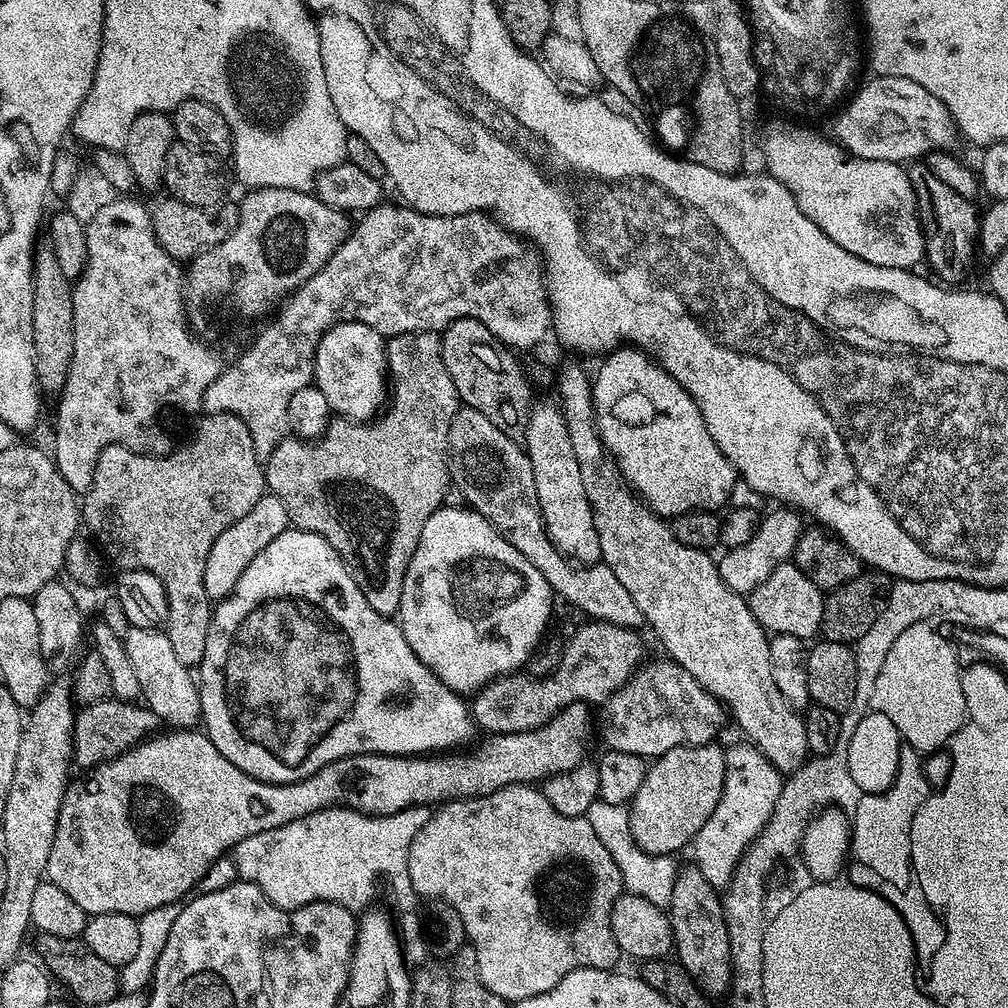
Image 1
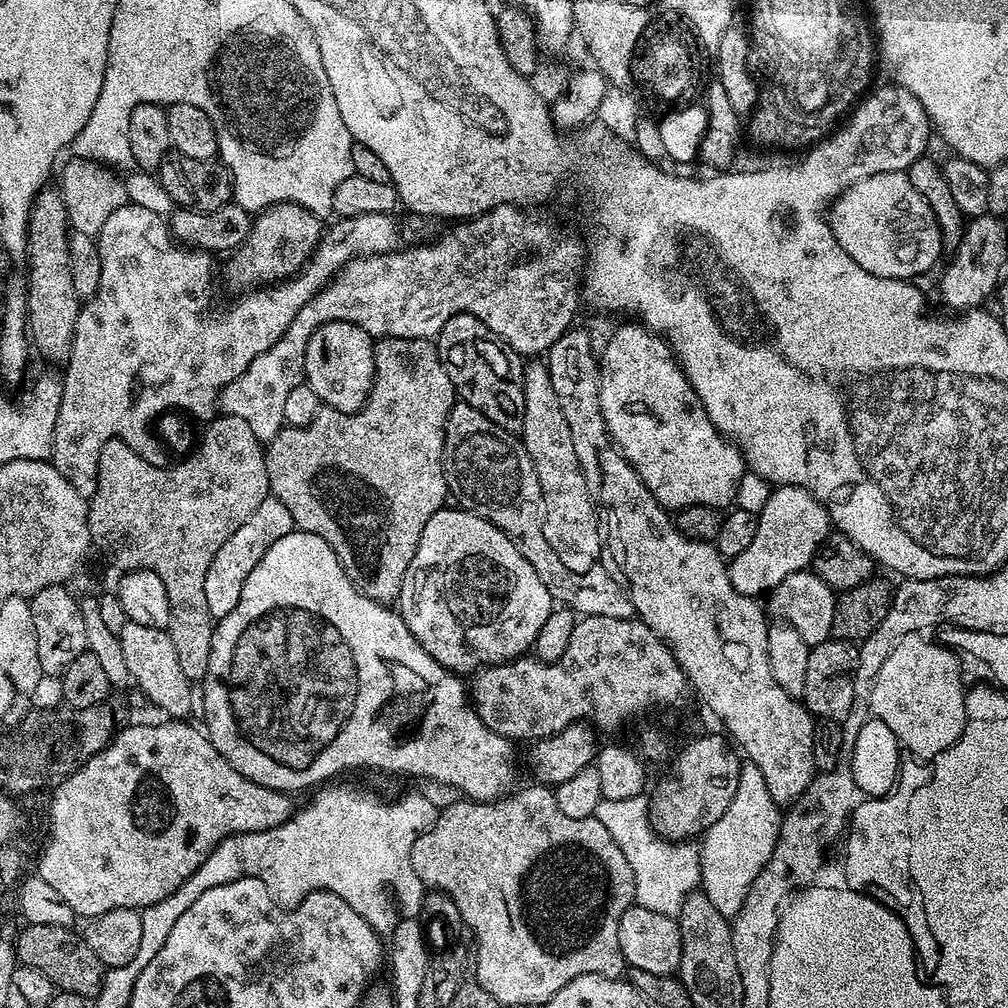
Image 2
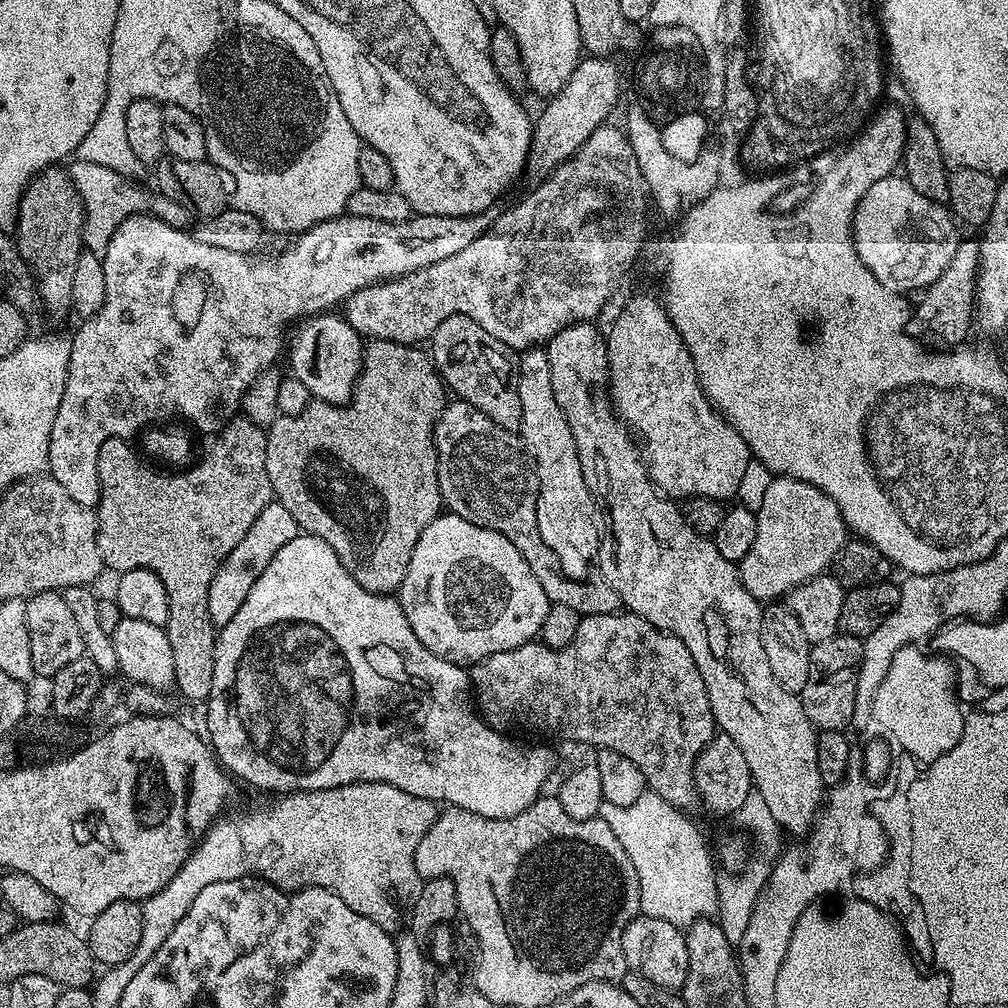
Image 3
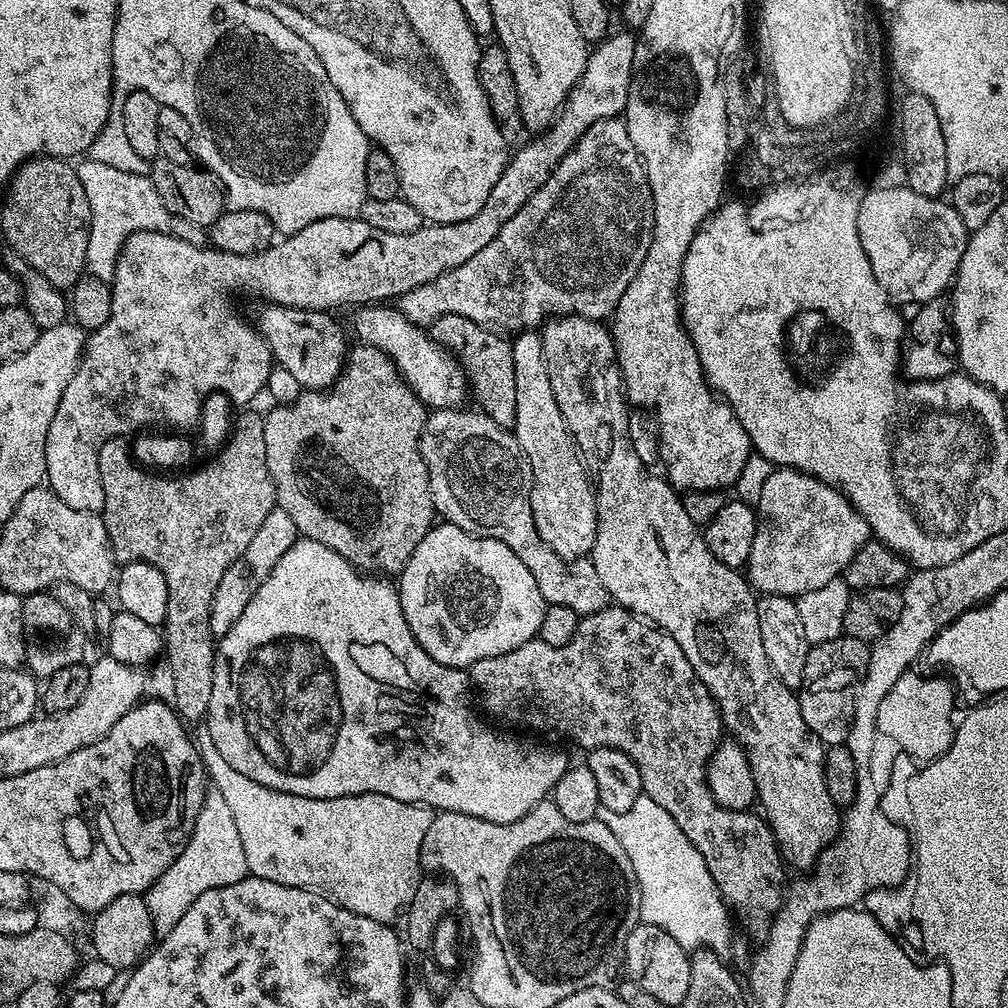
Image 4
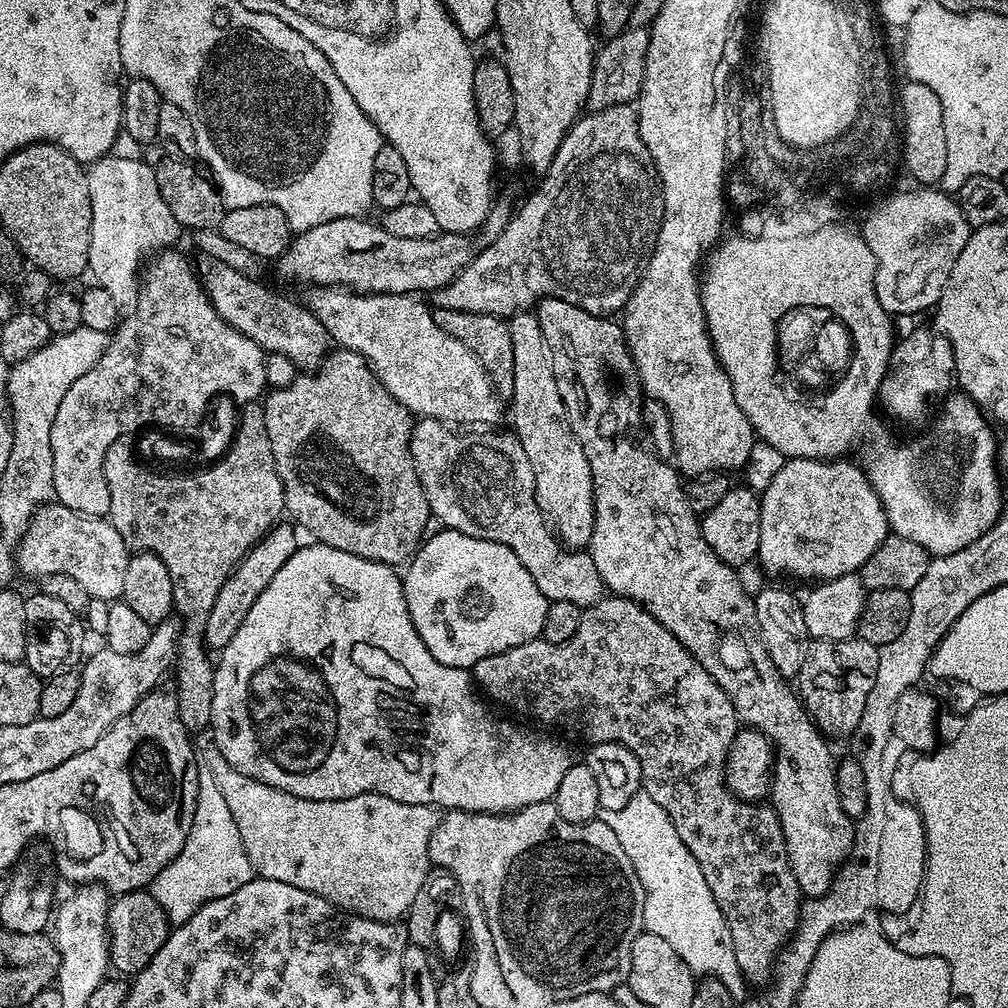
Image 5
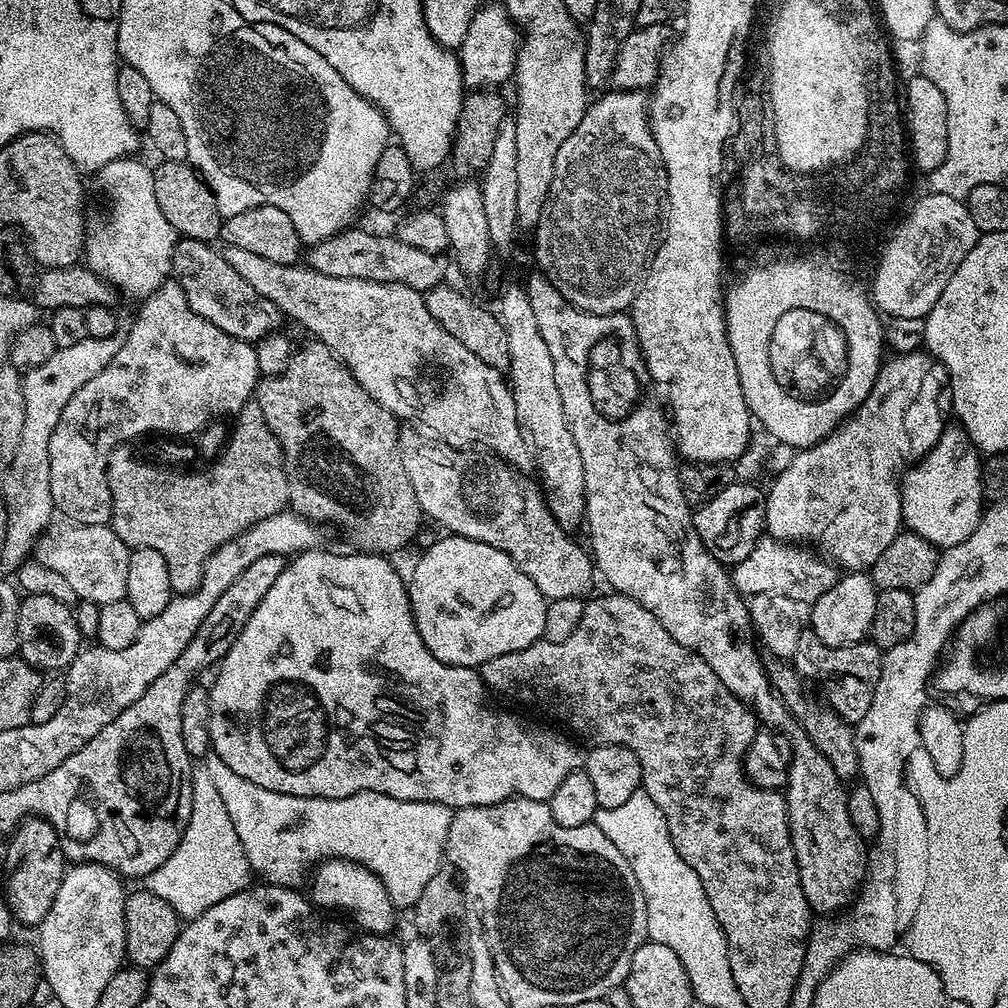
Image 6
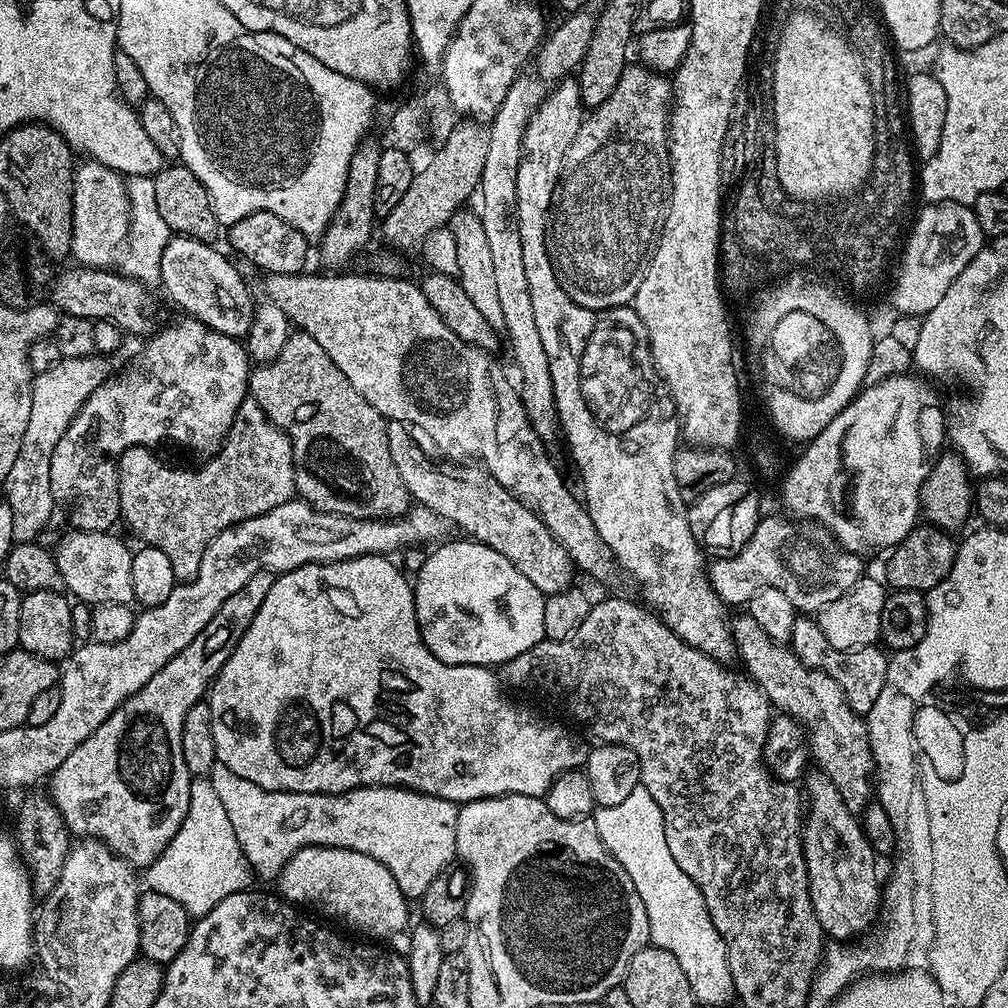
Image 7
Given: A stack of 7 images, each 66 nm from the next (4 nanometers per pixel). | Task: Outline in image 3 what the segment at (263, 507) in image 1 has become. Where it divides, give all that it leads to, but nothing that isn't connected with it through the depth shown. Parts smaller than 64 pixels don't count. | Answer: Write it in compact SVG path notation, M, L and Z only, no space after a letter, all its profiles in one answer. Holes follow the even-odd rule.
M273 498L262 509L262 514L254 518L250 530L246 530L246 534L243 535L242 542L238 542L238 546L234 546L230 554L226 554L226 558L214 574L214 582L210 582L210 622L215 624L217 629L224 628L226 622L230 622L234 614L238 614L238 606L246 602L246 594L250 594L254 582L262 578L262 570L270 566L270 558L274 558L274 554L278 554L278 550L282 550L286 542L299 535L301 535L300 527L298 522L294 522L290 510L286 510L286 506L282 506Z

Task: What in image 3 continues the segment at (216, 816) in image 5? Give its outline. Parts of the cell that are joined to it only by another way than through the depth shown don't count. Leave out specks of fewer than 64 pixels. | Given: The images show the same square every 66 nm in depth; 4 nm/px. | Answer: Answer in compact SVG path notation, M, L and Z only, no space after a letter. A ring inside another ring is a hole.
M221 818L201 838L200 844L192 851L190 858L186 858L182 870L178 870L178 874L174 874L174 878L170 878L170 882L166 882L166 886L162 886L162 890L158 890L158 894L154 894L140 904L142 938L138 941L138 950L134 950L134 954L130 954L130 958L126 962L111 965L107 969L109 986L113 990L130 986L131 980L138 975L138 970L142 970L142 966L146 966L146 962L150 962L150 958L154 958L154 954L158 954L162 942L166 942L166 938L170 938L170 930L174 930L174 926L178 926L178 922L182 922L186 910L190 910L190 902L194 902L194 898L198 898L198 894L202 894L202 890L206 890L206 886L214 886L214 882L239 880L245 875L245 872L240 825L235 819L232 821Z

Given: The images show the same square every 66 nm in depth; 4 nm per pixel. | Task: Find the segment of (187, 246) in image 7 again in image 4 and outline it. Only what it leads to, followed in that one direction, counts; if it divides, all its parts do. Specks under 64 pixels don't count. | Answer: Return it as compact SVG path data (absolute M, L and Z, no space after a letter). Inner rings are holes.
M267 302L259 306L254 327L267 342L273 361L292 377L298 378L301 389L323 390L332 387L344 369L350 347L350 340L344 337L339 322L332 317L335 315Z

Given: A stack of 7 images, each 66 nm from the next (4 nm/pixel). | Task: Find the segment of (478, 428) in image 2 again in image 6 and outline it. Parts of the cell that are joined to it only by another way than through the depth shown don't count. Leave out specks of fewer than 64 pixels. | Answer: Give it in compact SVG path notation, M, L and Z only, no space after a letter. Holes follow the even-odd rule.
M416 426L401 427L398 450L402 454L402 466L406 466L406 474L410 474L410 486L414 486L420 511L427 519L429 516L434 523L441 524L445 533L486 542L486 546L502 550L502 554L510 557L518 570L522 570L522 574L526 574L526 578L530 578L530 582L538 586L547 601L584 598L593 591L594 561L591 555L586 551L585 545L583 548L582 545L575 544L570 538L572 536L552 517L552 511L548 509L545 497L537 485L536 489L534 485L519 480L512 465L504 463L495 455L471 456L471 451L449 448L447 444L435 439L427 440L423 434L425 435Z

